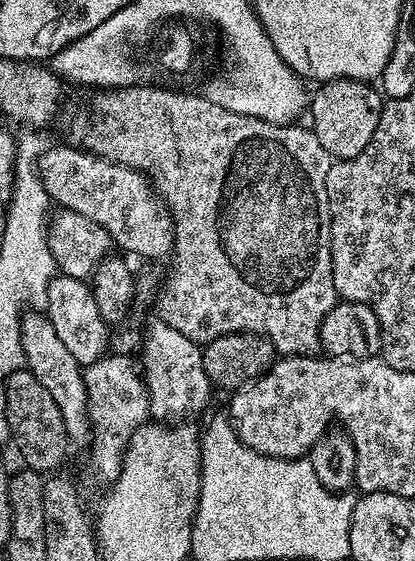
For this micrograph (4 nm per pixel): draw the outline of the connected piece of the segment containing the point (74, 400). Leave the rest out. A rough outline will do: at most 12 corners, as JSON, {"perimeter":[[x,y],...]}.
{"perimeter":[[47,315],[20,321],[24,364],[69,437],[90,424],[82,366]]}

